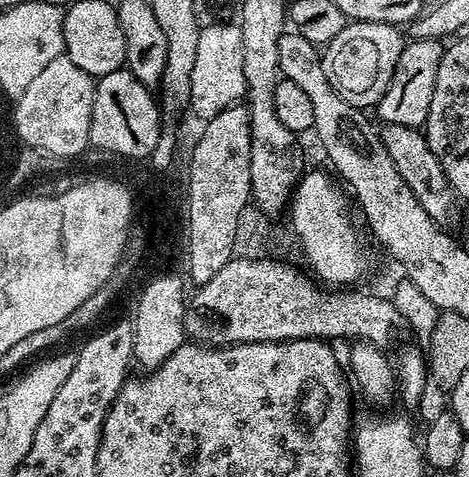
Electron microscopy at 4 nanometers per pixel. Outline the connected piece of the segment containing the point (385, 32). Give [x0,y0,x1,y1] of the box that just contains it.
[322,21,405,108]

